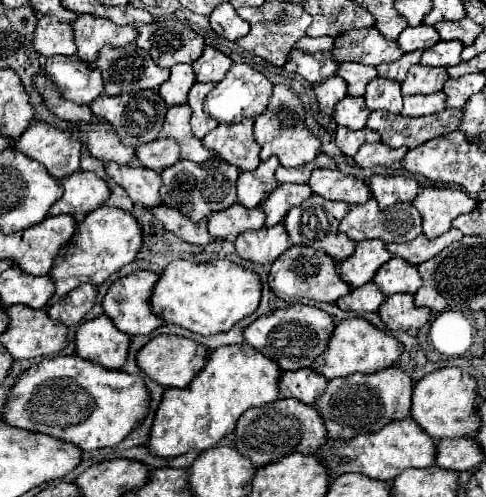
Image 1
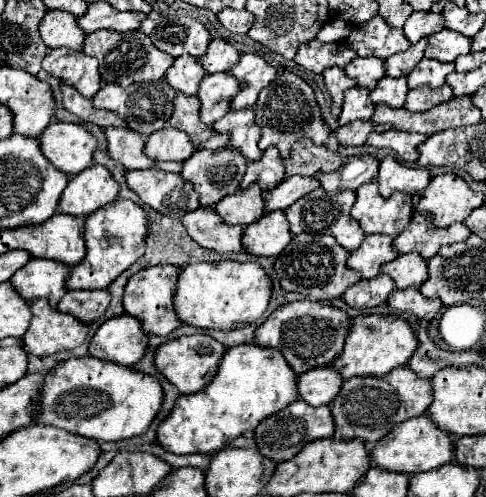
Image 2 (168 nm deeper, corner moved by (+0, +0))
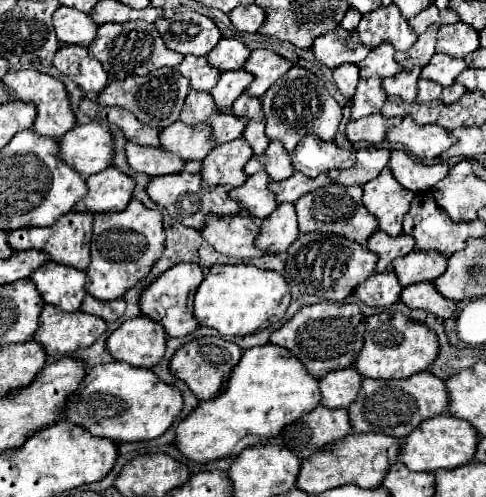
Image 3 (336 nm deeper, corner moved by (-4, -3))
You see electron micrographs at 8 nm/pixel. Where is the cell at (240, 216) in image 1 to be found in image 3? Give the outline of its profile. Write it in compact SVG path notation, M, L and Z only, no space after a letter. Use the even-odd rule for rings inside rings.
M258 171L256 175L248 177L248 181L242 187L232 189L230 199L234 199L242 209L246 209L250 217L262 221L276 209L276 201L268 191L268 181L268 173Z

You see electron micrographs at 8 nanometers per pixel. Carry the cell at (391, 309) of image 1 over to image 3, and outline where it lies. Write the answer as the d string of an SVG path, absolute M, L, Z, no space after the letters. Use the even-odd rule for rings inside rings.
M414 283L414 285L404 287L400 301L408 305L410 309L422 309L442 319L448 319L456 311L456 303L444 299L436 291L434 283Z

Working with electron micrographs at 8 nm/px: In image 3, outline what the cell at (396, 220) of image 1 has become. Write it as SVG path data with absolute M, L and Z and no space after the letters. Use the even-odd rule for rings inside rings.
M384 167L382 173L376 179L368 181L362 189L364 207L378 219L378 227L388 235L400 235L402 219L410 209L414 193L400 187L400 183L392 179L388 167Z

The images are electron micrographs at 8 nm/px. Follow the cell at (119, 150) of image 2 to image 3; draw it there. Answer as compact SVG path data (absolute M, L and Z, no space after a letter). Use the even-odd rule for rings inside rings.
M126 143L126 159L128 165L138 171L138 173L146 173L150 177L158 177L158 175L168 175L168 173L180 173L184 161L176 155L168 155L164 151L160 151L160 147L142 147L136 143Z

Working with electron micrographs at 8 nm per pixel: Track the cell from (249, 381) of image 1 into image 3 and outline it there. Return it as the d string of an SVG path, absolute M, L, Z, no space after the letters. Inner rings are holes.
M270 343L252 347L242 353L242 359L232 369L222 393L214 399L200 401L198 407L178 425L176 447L184 457L196 463L232 457L246 447L276 437L288 423L296 421L318 403L318 381L290 351Z

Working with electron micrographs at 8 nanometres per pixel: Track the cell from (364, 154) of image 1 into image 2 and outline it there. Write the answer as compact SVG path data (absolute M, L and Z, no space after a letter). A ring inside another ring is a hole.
M396 128L382 132L382 134L370 134L366 140L366 146L374 148L390 148L396 152L396 156L406 164L406 166L416 166L418 160L418 144L424 142L424 134L410 134L410 132L400 132Z

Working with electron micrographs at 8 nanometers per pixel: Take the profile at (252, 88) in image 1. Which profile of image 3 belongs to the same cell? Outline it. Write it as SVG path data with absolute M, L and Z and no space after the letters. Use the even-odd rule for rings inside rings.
M254 49L248 57L248 61L244 63L244 71L254 75L254 81L250 83L246 93L252 97L262 97L268 91L268 87L278 77L282 77L290 67L292 67L292 63L288 59L276 55L274 51Z

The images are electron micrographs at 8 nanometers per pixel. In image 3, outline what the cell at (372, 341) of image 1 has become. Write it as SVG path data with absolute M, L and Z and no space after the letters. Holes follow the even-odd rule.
M380 313L366 319L364 347L358 353L352 367L362 377L372 379L404 379L414 373L424 371L438 355L438 339L436 333L408 319L402 313Z

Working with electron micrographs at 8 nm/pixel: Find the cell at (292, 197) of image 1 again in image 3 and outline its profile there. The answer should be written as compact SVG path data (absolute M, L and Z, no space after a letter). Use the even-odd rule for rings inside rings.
M294 173L292 177L288 177L288 179L284 179L284 181L272 181L272 183L268 185L268 189L274 193L276 203L284 203L284 201L296 203L302 195L312 193L312 191L316 191L316 189L320 189L320 187L330 185L330 183L332 183L332 181L330 181L326 175L318 175L318 177L310 179L310 177L306 177L306 175Z

